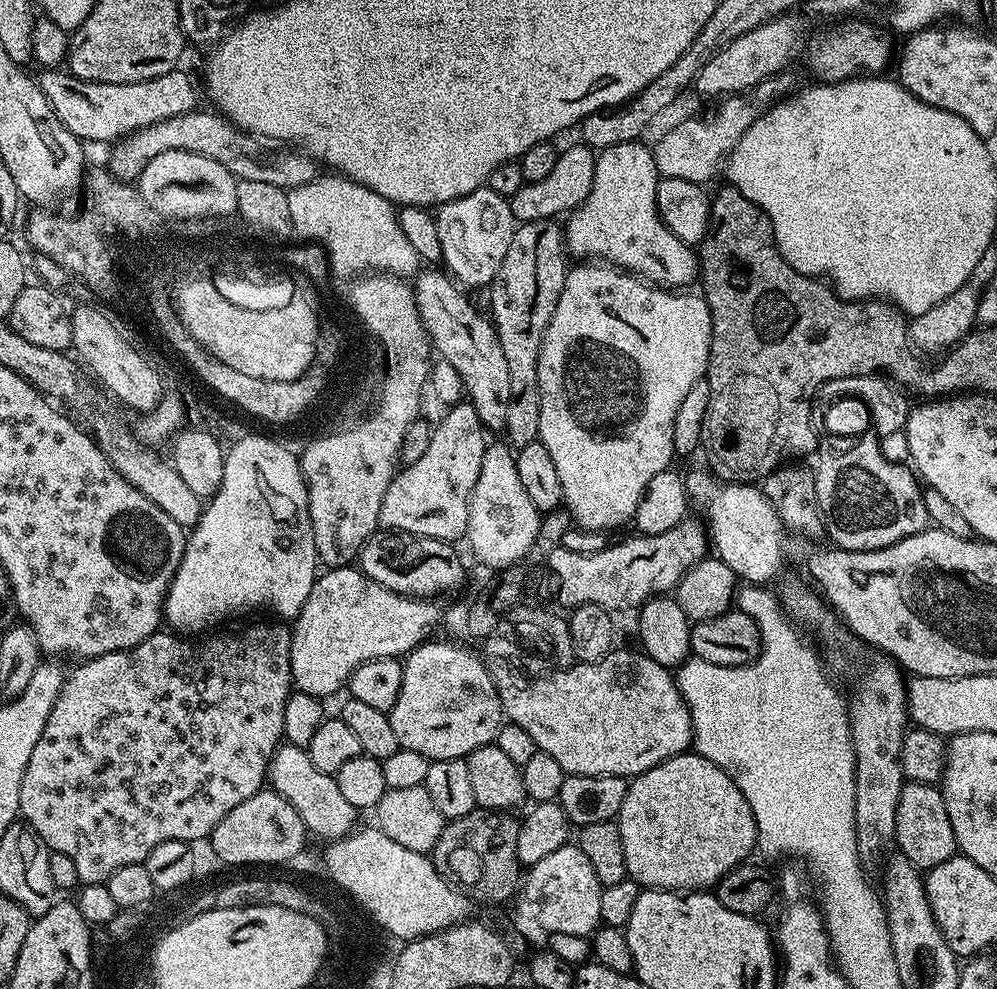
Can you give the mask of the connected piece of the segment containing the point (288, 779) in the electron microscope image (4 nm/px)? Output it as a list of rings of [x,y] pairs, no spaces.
[[[284,742],[276,749],[272,759],[268,762],[267,783],[271,791],[282,794],[298,810],[305,828],[313,837],[322,836],[326,842],[340,840],[357,827],[356,816],[358,809],[350,806],[338,790],[335,776],[322,774],[314,762],[310,762],[310,754],[305,749]]]

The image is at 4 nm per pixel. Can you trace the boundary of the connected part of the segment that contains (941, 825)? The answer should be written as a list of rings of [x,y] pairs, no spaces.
[[[906,782],[902,794],[898,794],[896,815],[896,838],[894,841],[899,855],[905,856],[915,868],[927,870],[946,862],[957,855],[954,826],[950,826],[950,814],[946,814],[944,793],[936,784],[913,784]]]

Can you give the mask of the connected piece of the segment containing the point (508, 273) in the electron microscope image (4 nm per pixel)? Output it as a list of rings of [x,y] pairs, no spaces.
[[[539,220],[520,224],[510,239],[510,248],[502,261],[501,269],[492,280],[492,312],[490,319],[496,326],[496,333],[502,342],[502,354],[506,354],[506,366],[510,366],[510,415],[505,428],[507,441],[513,449],[519,450],[537,443],[542,426],[542,394],[538,382],[538,358],[550,318],[558,306],[564,279],[570,267],[570,256],[566,251],[564,228],[556,220]]]

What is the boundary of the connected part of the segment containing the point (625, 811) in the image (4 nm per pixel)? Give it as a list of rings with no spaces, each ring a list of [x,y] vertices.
[[[694,750],[683,752],[680,756],[671,756],[669,760],[663,760],[658,766],[646,770],[640,776],[631,777],[626,798],[620,807],[618,817],[620,833],[622,834],[622,850],[626,854],[626,870],[629,877],[636,880],[644,888],[658,888],[666,892],[698,892],[701,890],[715,889],[716,884],[724,877],[727,872],[737,868],[739,864],[745,863],[748,856],[757,847],[756,842],[756,823],[754,814],[750,810],[750,802],[742,794],[742,790],[735,782],[723,772],[717,764],[710,762],[705,756],[700,756]]]

